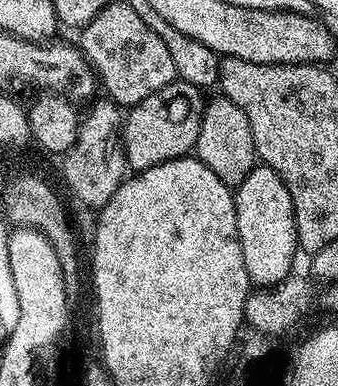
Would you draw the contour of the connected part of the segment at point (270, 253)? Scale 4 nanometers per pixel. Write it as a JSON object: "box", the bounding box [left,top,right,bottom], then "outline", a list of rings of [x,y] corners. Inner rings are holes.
{"box":[234,164,300,287],"outline":[[[255,164],[248,179],[244,179],[244,183],[237,185],[234,193],[234,206],[236,207],[238,238],[244,255],[244,267],[248,271],[251,282],[259,287],[274,285],[278,281],[284,280],[292,273],[290,264],[294,261],[294,252],[299,252],[300,246],[294,222],[292,195],[288,195],[288,187],[284,187],[280,175],[276,175],[276,171],[272,171],[264,164]]]}

